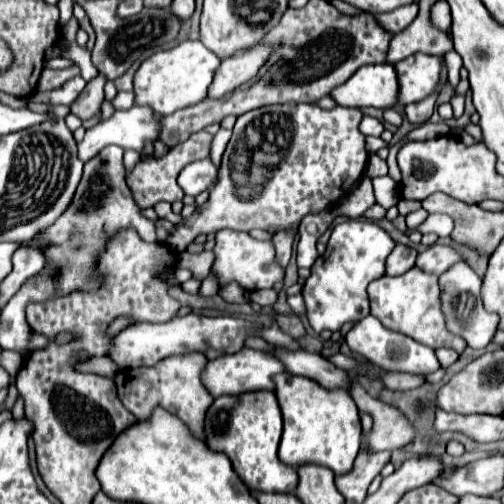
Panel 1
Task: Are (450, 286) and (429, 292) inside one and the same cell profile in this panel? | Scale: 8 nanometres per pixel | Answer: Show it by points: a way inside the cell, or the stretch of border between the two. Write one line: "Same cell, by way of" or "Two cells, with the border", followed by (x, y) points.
Two cells, with the border (439, 276), (441, 310), (444, 312), (446, 325), (449, 332), (465, 339), (468, 350)

